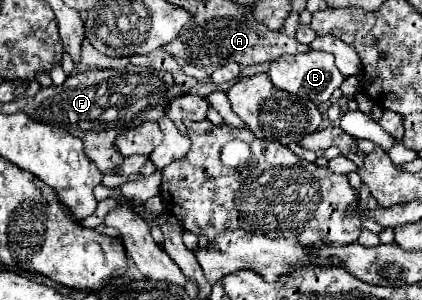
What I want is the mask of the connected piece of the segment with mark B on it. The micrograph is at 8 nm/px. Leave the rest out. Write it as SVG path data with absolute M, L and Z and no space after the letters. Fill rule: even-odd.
M310 50L306 54L284 54L278 60L274 60L270 64L270 72L268 72L272 84L280 90L286 90L290 94L296 94L304 100L312 100L314 104L324 104L332 98L332 92L336 88L340 88L340 84L346 80L346 76L336 68L334 64L334 56L328 52L316 52Z

